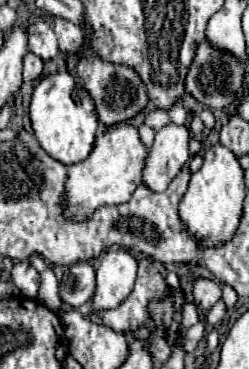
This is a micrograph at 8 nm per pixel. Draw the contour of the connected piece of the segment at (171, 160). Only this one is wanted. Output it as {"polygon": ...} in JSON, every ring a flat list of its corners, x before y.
{"polygon":[[166,124,156,132,150,148,142,184,154,192,164,192,174,176,188,164,190,132,184,124]]}

